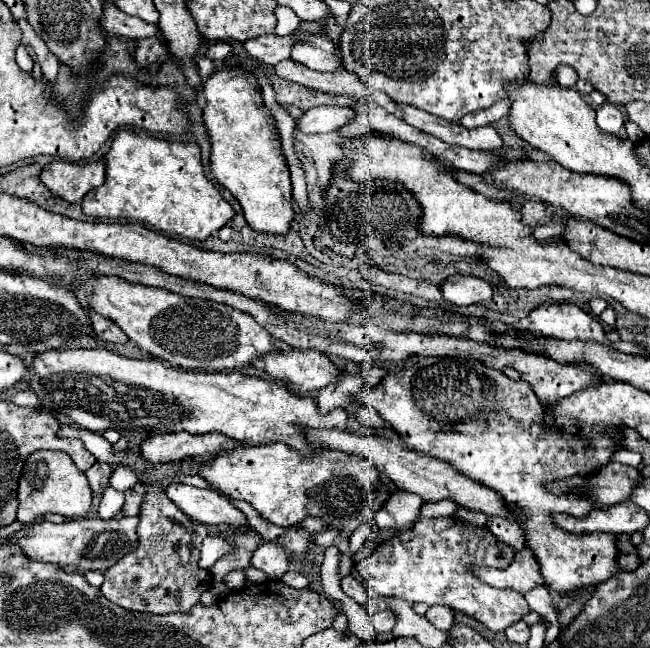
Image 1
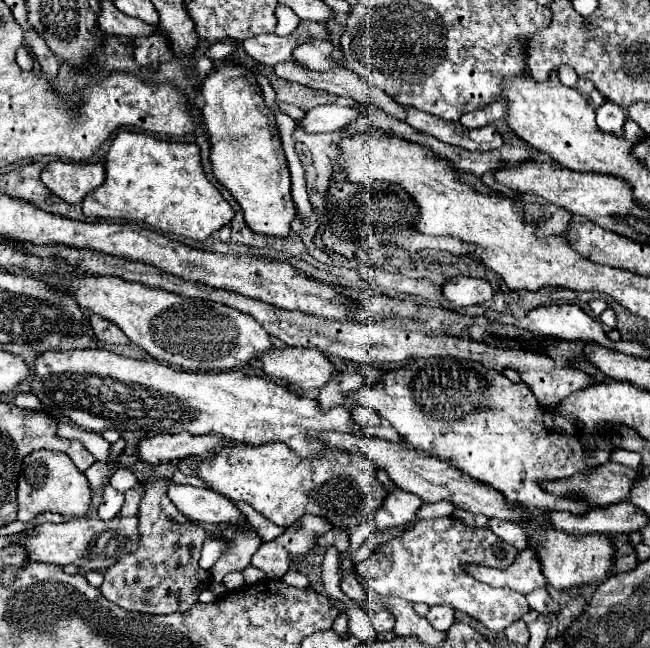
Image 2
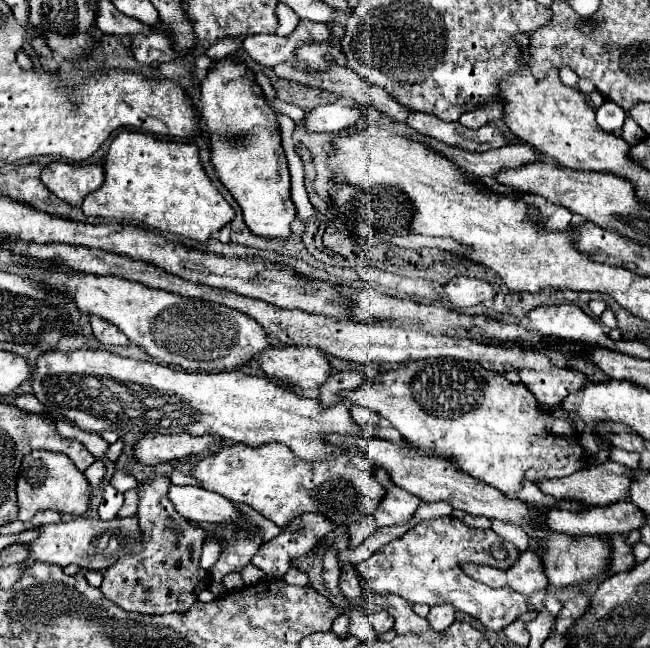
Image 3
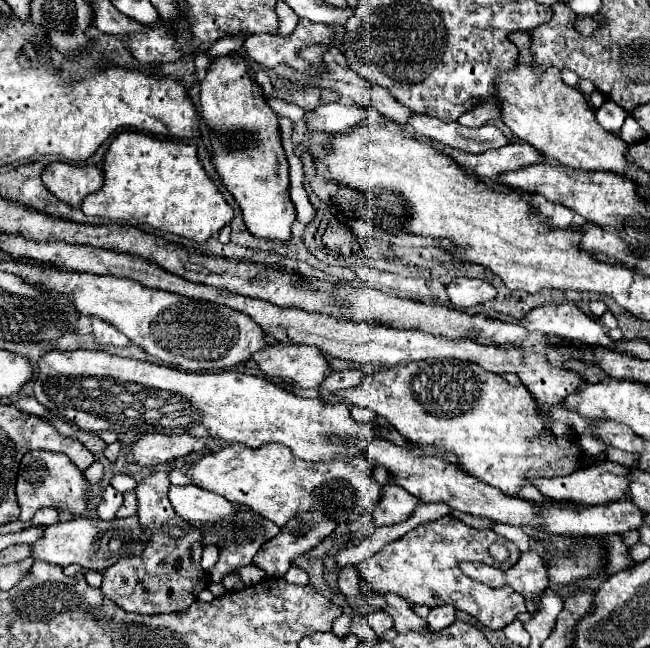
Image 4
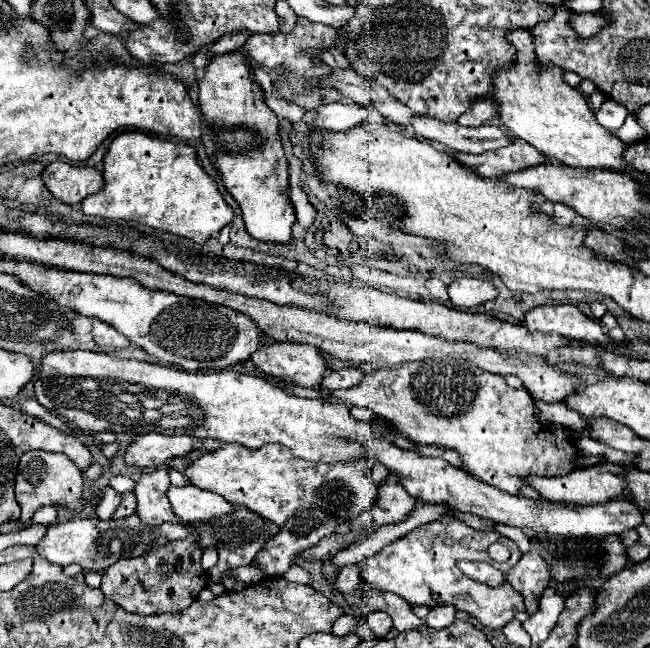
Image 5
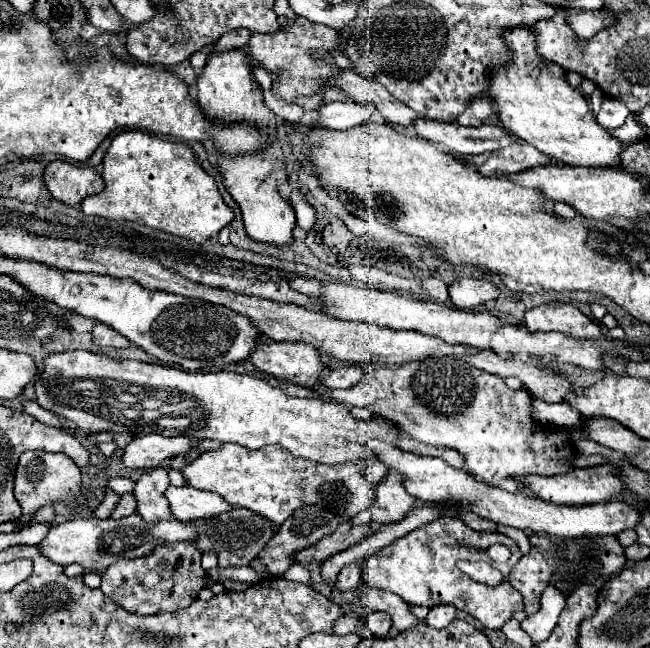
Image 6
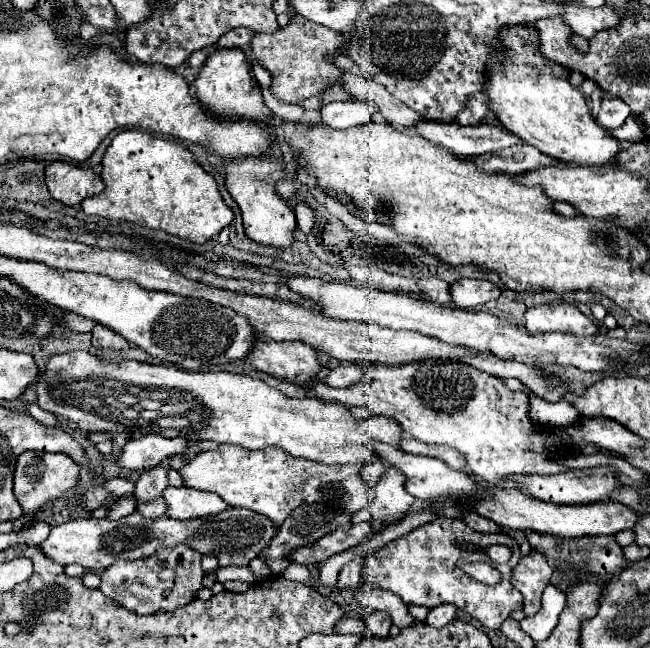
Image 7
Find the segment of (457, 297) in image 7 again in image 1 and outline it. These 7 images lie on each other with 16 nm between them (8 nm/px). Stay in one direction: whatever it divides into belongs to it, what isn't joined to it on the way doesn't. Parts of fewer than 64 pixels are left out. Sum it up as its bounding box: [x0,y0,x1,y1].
[442,276,492,306]

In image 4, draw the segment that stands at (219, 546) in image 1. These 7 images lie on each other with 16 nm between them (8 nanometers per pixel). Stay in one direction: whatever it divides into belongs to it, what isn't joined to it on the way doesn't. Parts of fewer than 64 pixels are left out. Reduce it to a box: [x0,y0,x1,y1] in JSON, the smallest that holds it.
[202,546,218,570]

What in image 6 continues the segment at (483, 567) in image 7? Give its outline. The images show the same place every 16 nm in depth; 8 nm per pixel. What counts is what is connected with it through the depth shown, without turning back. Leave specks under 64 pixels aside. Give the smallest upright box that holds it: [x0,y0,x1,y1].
[458,562,502,586]

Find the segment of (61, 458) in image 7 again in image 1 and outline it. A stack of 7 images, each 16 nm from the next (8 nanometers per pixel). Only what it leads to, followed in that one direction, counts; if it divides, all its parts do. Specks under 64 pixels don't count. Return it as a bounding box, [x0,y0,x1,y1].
[18,450,92,524]

